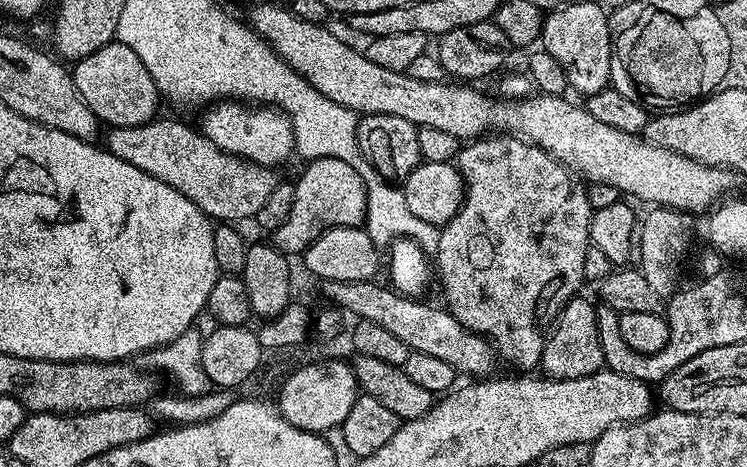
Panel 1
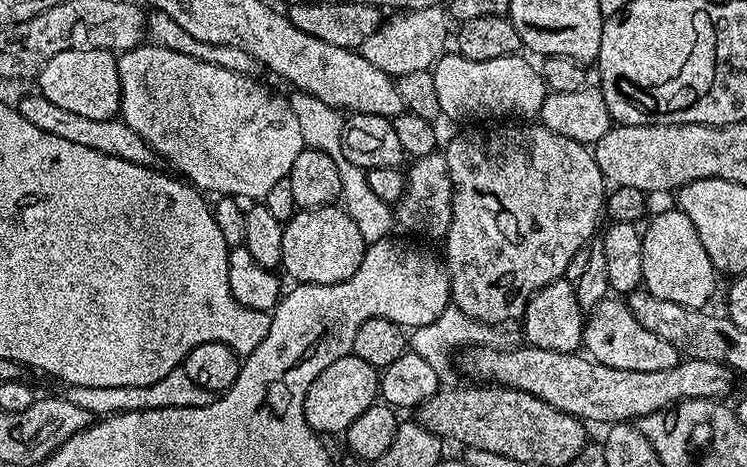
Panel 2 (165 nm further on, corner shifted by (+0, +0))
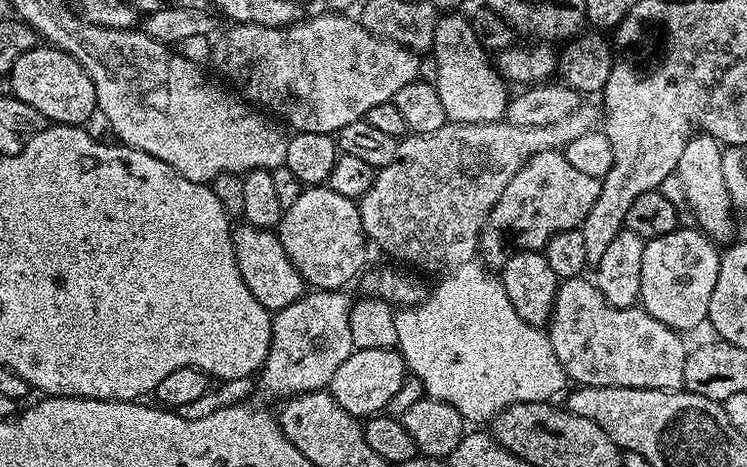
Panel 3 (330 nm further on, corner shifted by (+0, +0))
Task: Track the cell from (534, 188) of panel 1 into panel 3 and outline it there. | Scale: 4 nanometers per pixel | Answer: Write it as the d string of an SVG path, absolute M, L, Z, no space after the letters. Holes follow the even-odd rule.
M563 151L539 152L525 162L518 174L514 174L510 186L502 190L502 198L498 198L492 207L488 223L480 233L479 251L483 263L492 270L503 269L510 255L507 236L515 232L520 232L521 249L540 250L548 243L548 239L559 232L579 229L586 214L594 210L594 202L598 202L599 193L600 180L574 170Z

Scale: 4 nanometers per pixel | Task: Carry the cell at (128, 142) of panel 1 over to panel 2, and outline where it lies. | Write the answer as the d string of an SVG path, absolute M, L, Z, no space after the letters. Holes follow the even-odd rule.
M39 94L24 96L18 101L22 118L26 122L38 126L38 130L46 130L46 134L54 134L54 138L66 138L66 142L74 142L78 146L87 146L90 150L98 150L101 154L110 154L122 158L126 162L134 162L138 166L153 167L154 153L152 147L122 118L99 120L98 118L85 118L83 114L73 114L62 106L54 106L46 97Z

